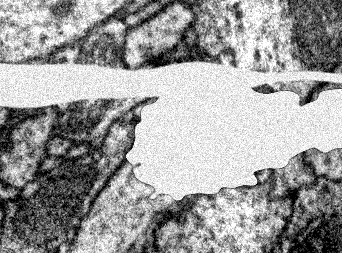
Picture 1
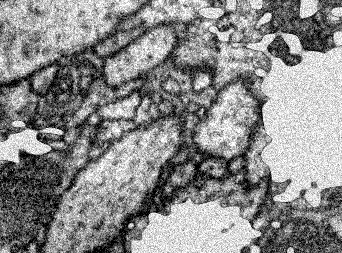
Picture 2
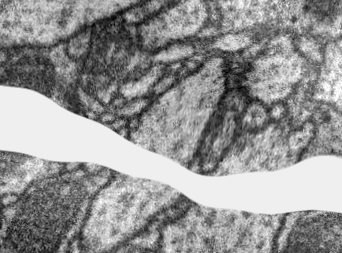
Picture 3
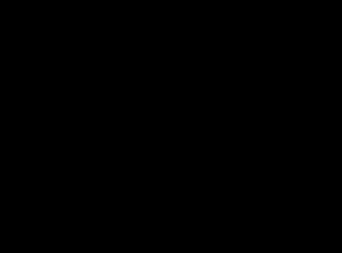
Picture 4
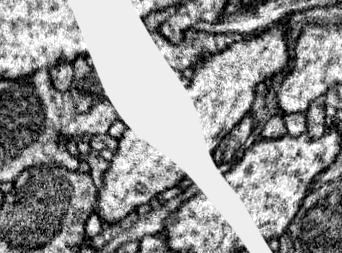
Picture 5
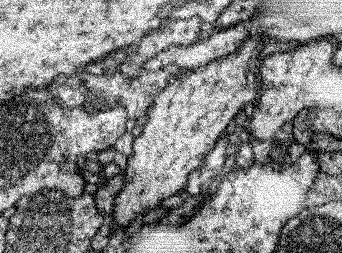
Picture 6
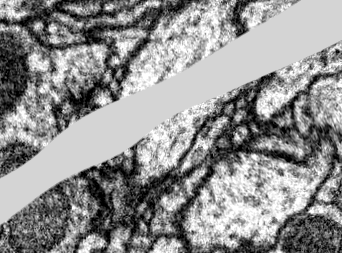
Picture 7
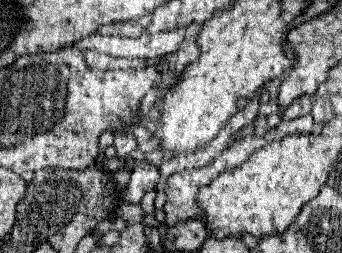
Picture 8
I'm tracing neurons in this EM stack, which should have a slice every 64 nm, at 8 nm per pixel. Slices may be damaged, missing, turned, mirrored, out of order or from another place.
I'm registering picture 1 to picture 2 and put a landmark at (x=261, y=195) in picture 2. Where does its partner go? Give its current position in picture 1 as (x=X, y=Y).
(x=293, y=198)

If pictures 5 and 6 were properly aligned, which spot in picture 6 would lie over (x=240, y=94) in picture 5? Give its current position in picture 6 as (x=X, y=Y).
(x=204, y=132)

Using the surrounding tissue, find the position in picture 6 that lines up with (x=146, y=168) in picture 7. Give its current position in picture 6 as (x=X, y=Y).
(x=147, y=180)

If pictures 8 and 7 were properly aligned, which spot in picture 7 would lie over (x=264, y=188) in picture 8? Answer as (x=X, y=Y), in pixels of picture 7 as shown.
(x=250, y=199)

